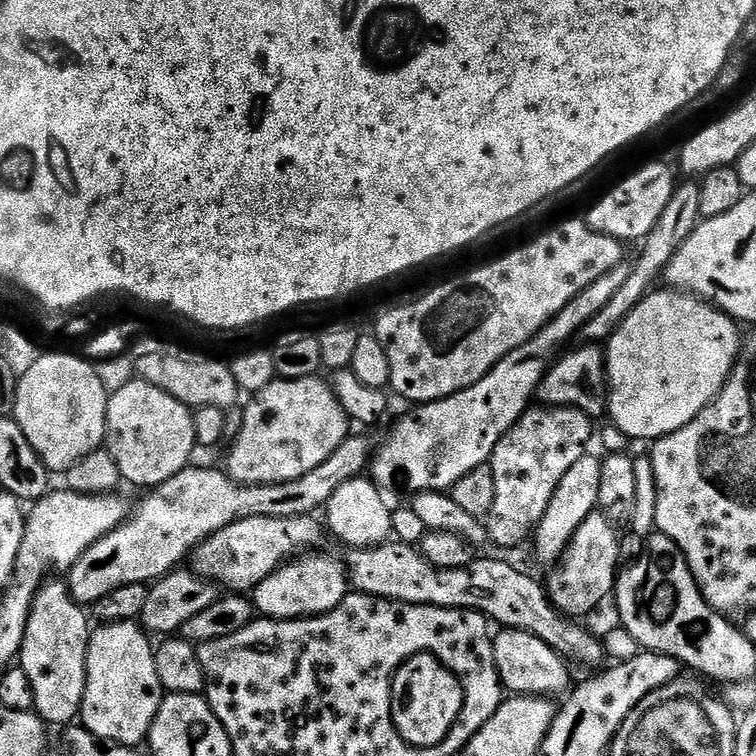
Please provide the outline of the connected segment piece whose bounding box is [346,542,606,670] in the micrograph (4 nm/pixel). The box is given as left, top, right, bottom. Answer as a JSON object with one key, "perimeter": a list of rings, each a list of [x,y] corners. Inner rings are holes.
{"perimeter":[[[385,542],[374,548],[358,548],[347,554],[349,555],[348,560],[346,559],[348,583],[355,591],[362,594],[376,596],[380,600],[396,600],[400,604],[429,604],[435,608],[465,608],[471,612],[481,612],[483,616],[488,617],[489,621],[496,623],[497,620],[500,628],[526,630],[530,634],[542,638],[542,642],[546,642],[546,646],[550,646],[563,660],[571,662],[573,665],[575,665],[574,663],[581,664],[584,668],[592,668],[588,670],[596,670],[605,663],[606,655],[601,637],[587,632],[580,625],[583,623],[559,612],[548,599],[545,585],[541,581],[539,584],[534,577],[519,572],[514,565],[507,564],[504,560],[476,558],[465,568],[435,568],[433,564],[426,562],[426,558],[420,555],[413,545],[399,542]]]}

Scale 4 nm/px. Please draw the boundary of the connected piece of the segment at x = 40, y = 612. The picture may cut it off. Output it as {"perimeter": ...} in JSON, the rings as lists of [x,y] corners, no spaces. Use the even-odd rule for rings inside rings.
{"perimeter":[[[52,579],[36,591],[22,638],[18,667],[26,670],[26,678],[30,678],[36,715],[45,725],[68,726],[75,721],[72,719],[80,716],[80,708],[84,705],[90,616],[77,604],[63,579]]]}

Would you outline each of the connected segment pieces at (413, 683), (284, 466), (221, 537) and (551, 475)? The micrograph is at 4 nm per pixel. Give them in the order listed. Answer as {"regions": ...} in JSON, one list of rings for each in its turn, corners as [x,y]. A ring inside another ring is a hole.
{"regions":[[[[426,652],[412,654],[412,662],[400,672],[400,676],[392,688],[392,716],[396,718],[398,736],[410,749],[417,749],[420,746],[429,750],[440,748],[440,745],[445,744],[445,740],[448,740],[448,736],[452,735],[453,728],[456,728],[456,724],[459,724],[460,718],[464,714],[464,702],[460,700],[464,696],[462,674],[458,674],[450,664],[446,666],[446,660],[438,652],[434,654],[433,659],[429,659],[429,655]]],[[[319,375],[298,378],[297,380],[282,380],[277,378],[273,380],[270,386],[266,386],[262,391],[255,393],[249,399],[252,401],[246,404],[244,408],[244,421],[242,422],[242,426],[237,428],[235,437],[231,441],[231,444],[233,443],[232,449],[228,452],[226,475],[229,479],[233,480],[235,484],[281,484],[282,482],[297,480],[298,478],[302,478],[302,474],[310,474],[310,470],[314,470],[314,466],[322,466],[322,462],[326,462],[326,458],[330,458],[330,454],[334,454],[334,450],[338,450],[338,446],[342,446],[342,442],[348,439],[350,435],[350,421],[342,410],[338,398],[332,393],[331,383],[327,379],[320,379]]],[[[317,517],[242,518],[210,534],[190,553],[191,571],[232,594],[248,594],[289,560],[307,553],[320,540]]],[[[532,406],[498,442],[490,461],[494,474],[494,504],[482,520],[484,530],[493,545],[496,543],[500,548],[516,548],[527,540],[529,543],[530,537],[550,506],[550,498],[554,498],[554,490],[558,490],[562,478],[566,478],[566,470],[570,470],[574,462],[585,456],[587,448],[584,447],[592,440],[592,424],[593,417],[576,408]]]]}

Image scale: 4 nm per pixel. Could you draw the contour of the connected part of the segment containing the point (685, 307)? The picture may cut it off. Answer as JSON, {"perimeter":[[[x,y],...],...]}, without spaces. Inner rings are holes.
{"perimeter":[[[649,291],[606,341],[606,416],[624,436],[655,442],[682,430],[723,390],[742,343],[737,321],[687,292]]]}

